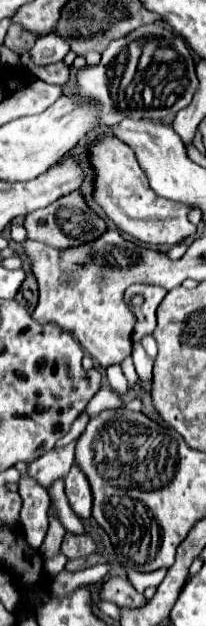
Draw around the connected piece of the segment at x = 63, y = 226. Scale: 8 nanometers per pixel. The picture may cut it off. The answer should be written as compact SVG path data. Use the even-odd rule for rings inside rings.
M80 192L66 194L66 196L58 198L56 202L52 202L50 206L34 210L32 214L28 214L24 218L24 228L26 228L30 240L44 242L46 246L52 246L56 250L66 250L66 248L82 246L86 242L92 242L92 240L100 238L108 230L106 220L102 220L96 212L90 210L90 206L84 202Z

